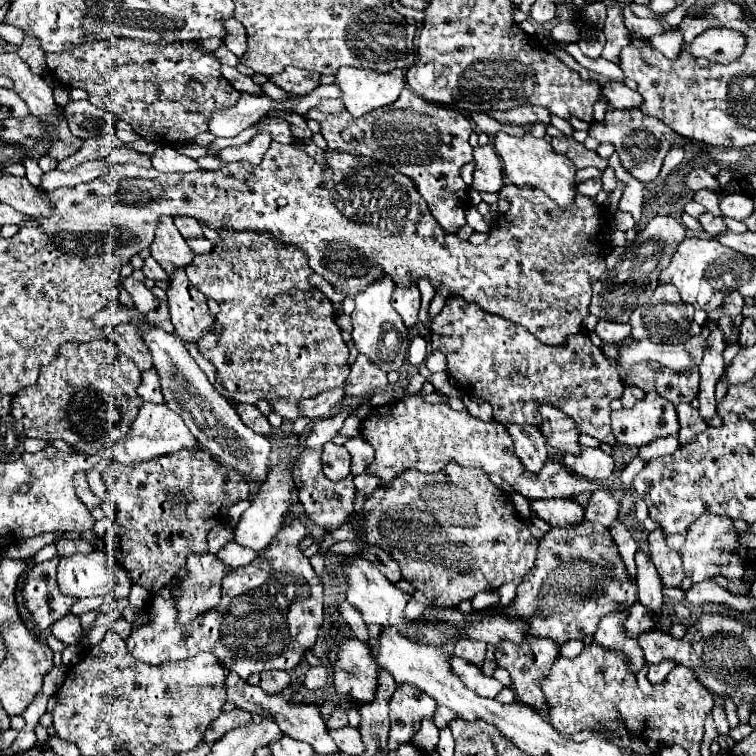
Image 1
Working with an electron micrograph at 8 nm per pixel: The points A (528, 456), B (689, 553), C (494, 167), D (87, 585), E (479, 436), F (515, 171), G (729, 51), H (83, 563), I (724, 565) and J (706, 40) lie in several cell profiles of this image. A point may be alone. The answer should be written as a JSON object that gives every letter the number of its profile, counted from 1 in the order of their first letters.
{"A":1,"B":2,"C":3,"D":4,"E":5,"F":6,"G":7,"H":4,"I":2,"J":7}

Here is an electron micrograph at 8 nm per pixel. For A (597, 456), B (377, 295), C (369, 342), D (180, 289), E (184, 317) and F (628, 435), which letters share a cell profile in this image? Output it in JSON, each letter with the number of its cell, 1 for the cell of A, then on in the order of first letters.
{"A":1,"B":2,"C":2,"D":3,"E":3,"F":4}

